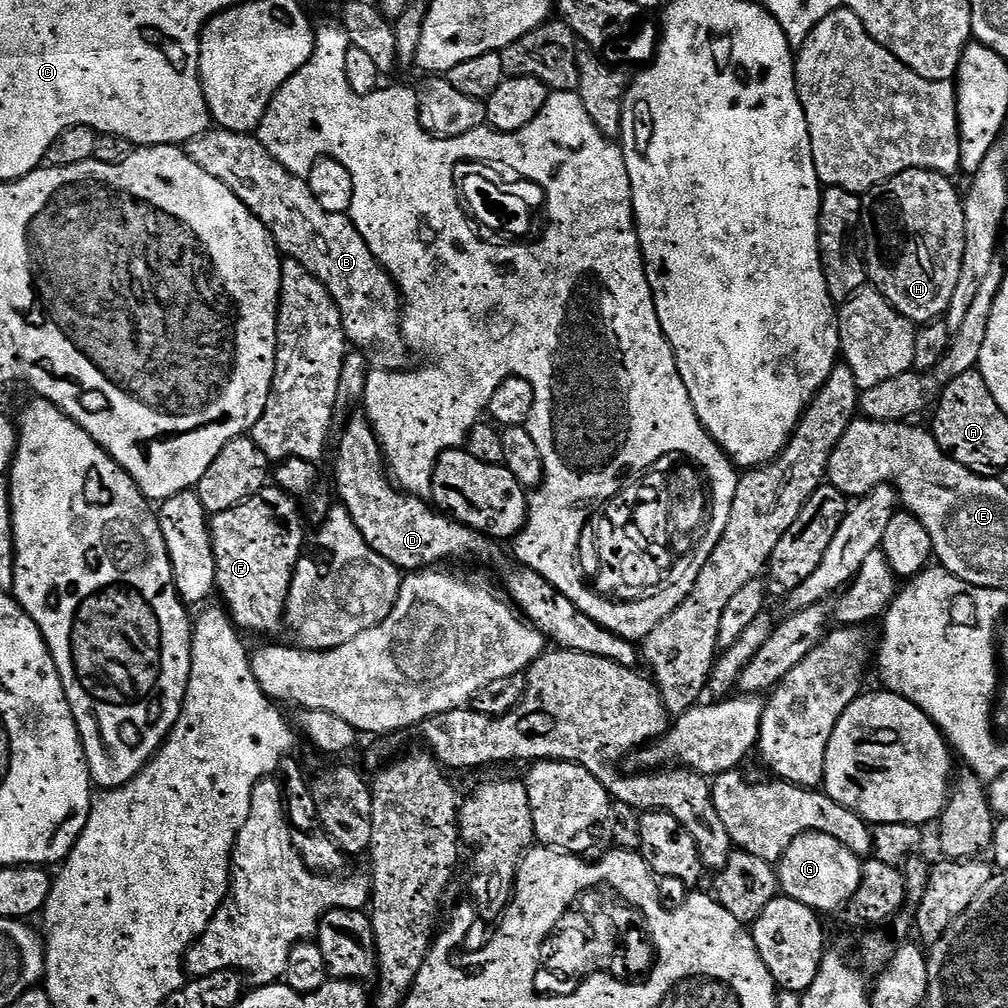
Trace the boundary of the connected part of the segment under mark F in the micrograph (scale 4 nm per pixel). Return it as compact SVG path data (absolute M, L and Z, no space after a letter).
M261 494L250 497L245 504L239 504L230 510L222 510L211 517L210 527L217 564L218 596L224 599L220 600L228 615L232 617L233 624L243 631L274 634L285 625L290 586L300 557L306 551L304 524L300 521L295 506L297 507L295 503L288 502L283 512L282 509L276 508L275 502L268 497L268 494Z

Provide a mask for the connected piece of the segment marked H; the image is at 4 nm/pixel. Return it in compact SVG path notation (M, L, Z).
M911 168L894 178L890 178L886 183L872 188L869 192L863 193L860 201L860 227L862 229L862 255L868 270L868 279L871 287L881 292L886 299L893 304L902 314L917 326L927 326L941 318L947 317L950 298L954 298L954 289L958 286L958 278L962 274L962 258L966 254L966 214L964 213L964 201L962 192L952 185L953 181L949 177L943 176L941 172L931 172L930 170L918 170Z

